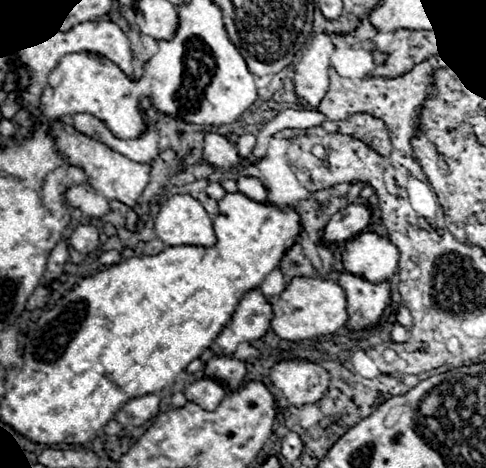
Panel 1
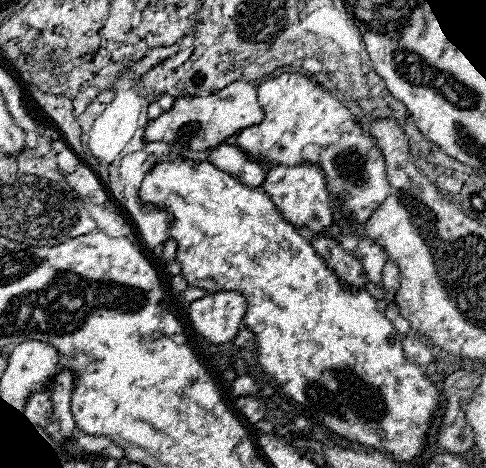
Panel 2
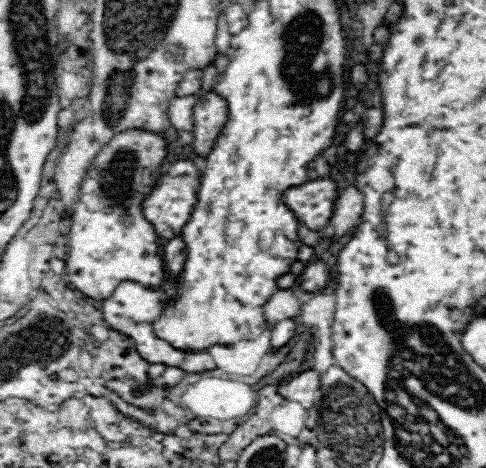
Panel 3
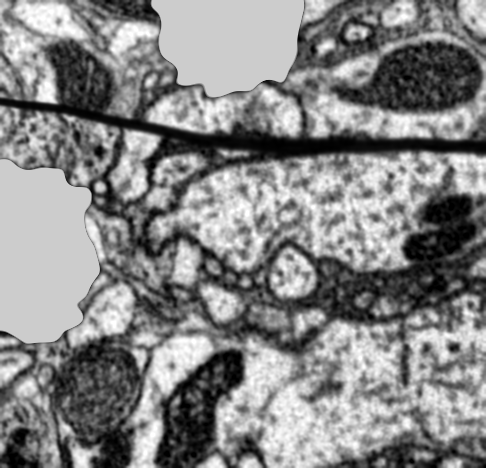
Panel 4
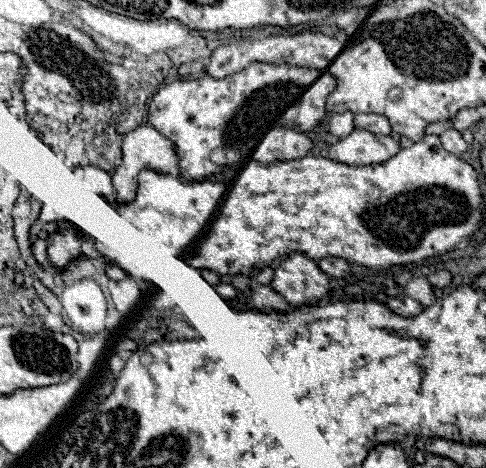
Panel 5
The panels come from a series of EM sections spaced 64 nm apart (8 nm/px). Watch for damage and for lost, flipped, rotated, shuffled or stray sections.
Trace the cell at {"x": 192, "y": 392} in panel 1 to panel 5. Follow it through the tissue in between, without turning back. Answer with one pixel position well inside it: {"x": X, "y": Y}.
{"x": 375, "y": 123}

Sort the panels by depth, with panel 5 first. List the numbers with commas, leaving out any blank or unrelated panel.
5, 3, 2, 4, 1

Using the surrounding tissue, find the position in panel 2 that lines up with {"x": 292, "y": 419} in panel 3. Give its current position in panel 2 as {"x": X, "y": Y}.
{"x": 72, "y": 166}

